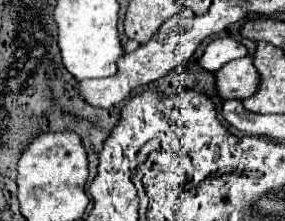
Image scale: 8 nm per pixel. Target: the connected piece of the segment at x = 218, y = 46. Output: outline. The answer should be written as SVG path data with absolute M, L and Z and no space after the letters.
M226 36L226 38L216 38L212 40L202 58L200 58L200 66L208 72L216 72L218 68L222 68L224 64L228 64L230 60L236 60L236 58L244 58L248 54L248 50L244 48L244 44L240 44L238 40Z

